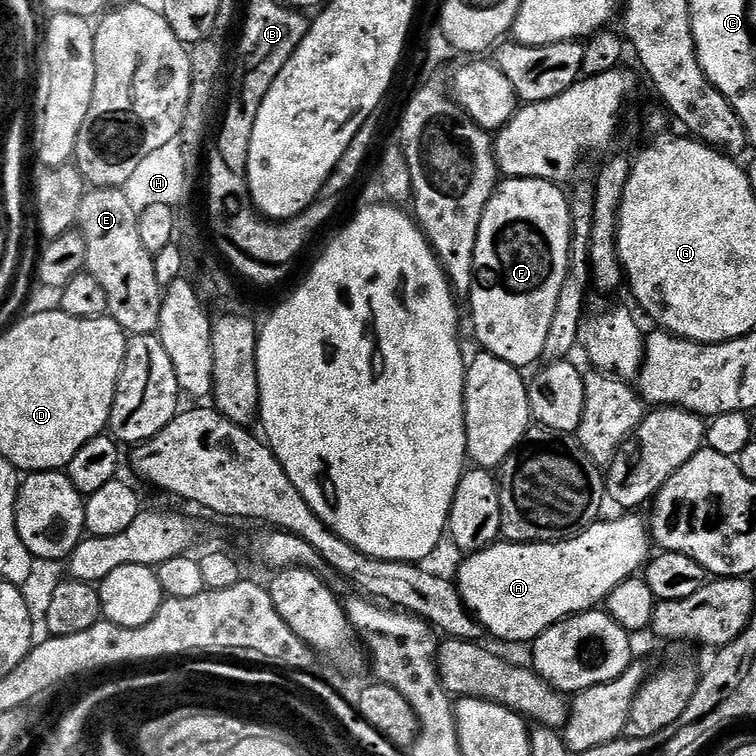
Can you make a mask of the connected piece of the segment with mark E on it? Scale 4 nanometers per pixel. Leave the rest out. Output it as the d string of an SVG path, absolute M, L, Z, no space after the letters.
M95 188L85 191L78 206L78 231L86 244L86 270L98 278L106 290L107 315L122 326L129 337L151 336L160 331L164 293L154 278L154 256L138 238L138 213L126 202L120 188Z

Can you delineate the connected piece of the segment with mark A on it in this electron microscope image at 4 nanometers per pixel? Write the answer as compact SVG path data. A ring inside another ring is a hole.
M620 514L617 520L600 520L591 524L567 538L534 544L497 542L461 559L464 561L460 564L460 573L454 576L454 583L460 589L464 604L489 637L497 636L512 644L534 641L547 628L570 616L599 609L619 584L633 579L648 563L650 529L643 515Z

